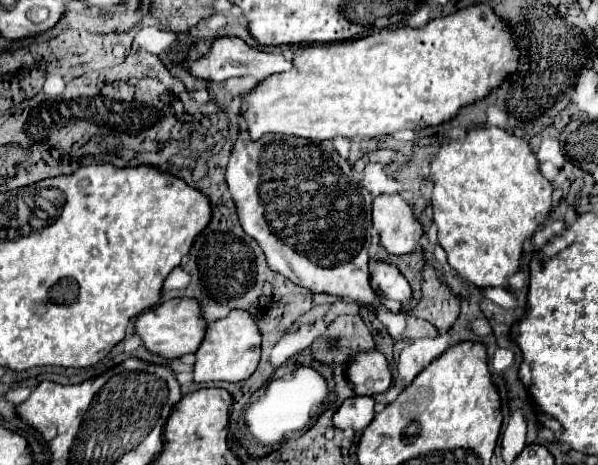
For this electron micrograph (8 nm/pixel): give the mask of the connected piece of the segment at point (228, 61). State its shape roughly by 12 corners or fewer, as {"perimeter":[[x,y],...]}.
{"perimeter":[[241,38],[213,42],[189,70],[221,82],[293,68],[285,54],[249,48]]}

